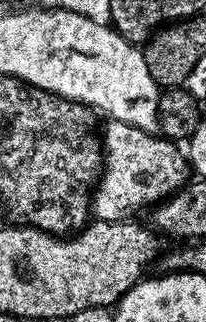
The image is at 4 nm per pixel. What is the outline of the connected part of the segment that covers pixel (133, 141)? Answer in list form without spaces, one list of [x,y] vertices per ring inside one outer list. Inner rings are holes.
[[[107,120],[105,122],[106,130],[101,130],[100,133],[100,148],[104,154],[104,164],[102,167],[102,172],[96,182],[96,188],[93,190],[92,193],[92,213],[97,220],[100,221],[124,221],[130,218],[133,218],[136,214],[141,211],[141,209],[149,210],[151,207],[158,204],[159,201],[165,201],[167,197],[174,196],[175,193],[178,192],[179,189],[182,188],[183,185],[187,184],[188,176],[186,177],[186,173],[188,174],[188,161],[187,158],[184,156],[183,150],[182,153],[177,144],[175,142],[161,136],[155,135],[151,130],[148,129],[141,129],[140,127],[136,127],[135,125],[129,125],[128,123],[124,123],[123,121],[112,121]]]

